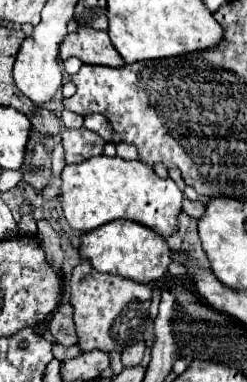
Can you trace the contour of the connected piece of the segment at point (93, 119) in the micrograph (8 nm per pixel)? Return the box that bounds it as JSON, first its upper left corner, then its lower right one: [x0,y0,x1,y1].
[84,113,112,141]

